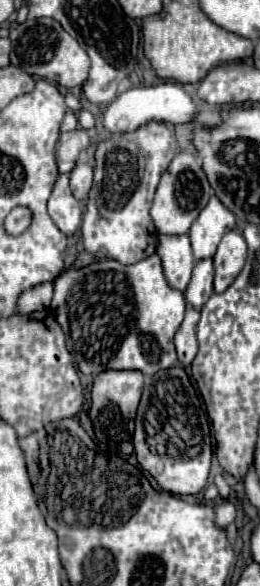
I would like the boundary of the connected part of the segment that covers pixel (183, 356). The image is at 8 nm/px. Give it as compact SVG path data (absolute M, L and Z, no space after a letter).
M192 306L186 308L186 316L184 322L180 324L176 336L174 336L174 344L176 344L176 352L178 352L178 360L188 366L192 364L196 352L198 352L198 342L196 342L196 326L200 320L200 312L194 310Z

